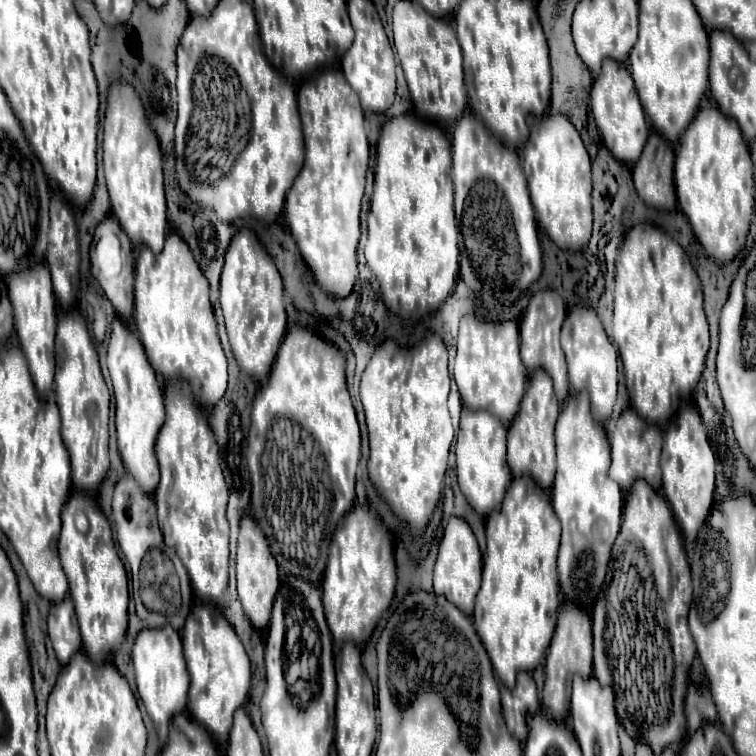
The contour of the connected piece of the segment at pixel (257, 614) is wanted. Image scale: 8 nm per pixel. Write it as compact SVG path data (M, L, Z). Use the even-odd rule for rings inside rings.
M242 517L240 535L238 535L238 555L236 555L236 579L238 579L238 595L240 603L256 629L264 629L270 621L270 611L274 605L274 597L280 587L280 575L276 559L270 553L266 537L262 535L258 523L250 517Z

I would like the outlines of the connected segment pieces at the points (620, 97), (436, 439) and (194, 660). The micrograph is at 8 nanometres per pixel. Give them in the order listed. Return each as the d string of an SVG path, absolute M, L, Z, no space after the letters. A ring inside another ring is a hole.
M606 59L606 63L602 63L602 73L592 85L590 105L592 105L592 113L594 113L604 147L620 163L626 163L626 165L636 163L638 155L642 153L642 147L650 135L650 127L646 123L644 109L642 109L638 93L634 89L634 81L622 63L614 63L614 59Z
M428 335L424 343L406 351L392 341L382 343L372 355L360 381L360 399L366 413L366 427L370 439L368 477L378 495L390 505L394 515L410 527L410 535L422 547L422 533L432 519L432 513L442 497L444 473L448 467L448 451L454 437L446 397L450 391L448 377L448 349L438 335Z
M198 603L192 607L192 615L188 615L182 629L182 645L190 671L188 713L218 745L226 747L234 711L246 705L250 691L248 655L226 617L212 603Z

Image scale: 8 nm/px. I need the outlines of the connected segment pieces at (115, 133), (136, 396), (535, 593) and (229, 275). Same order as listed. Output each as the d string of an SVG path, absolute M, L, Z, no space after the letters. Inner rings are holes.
M114 83L110 87L102 149L112 215L116 215L120 227L126 231L134 245L146 245L154 255L158 255L168 233L162 153L156 135L146 123L142 103L130 85Z
M120 319L112 323L112 331L110 331L108 369L110 369L112 389L114 389L114 403L116 403L118 453L128 473L142 487L142 491L146 491L146 495L152 495L160 481L160 469L158 469L154 445L156 445L158 431L164 423L164 391L160 387L160 381L152 365L146 359L140 339Z
M528 475L514 477L500 509L486 519L486 555L482 587L476 597L476 633L492 661L498 679L514 689L520 671L534 671L544 657L558 609L562 605L556 555L560 523L552 511L548 493Z
M240 231L226 251L226 263L220 279L220 305L228 341L240 371L258 383L266 383L280 341L286 333L284 287L274 261L250 231Z

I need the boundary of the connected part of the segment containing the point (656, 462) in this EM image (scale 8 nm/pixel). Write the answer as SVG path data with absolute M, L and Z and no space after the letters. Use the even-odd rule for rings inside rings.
M626 409L618 421L616 429L610 433L610 447L612 447L612 479L620 485L622 491L630 491L634 485L634 479L644 479L650 483L650 487L658 489L662 485L662 473L660 473L660 451L664 437L660 437L660 431L654 425L648 425L644 419L640 419L632 409Z

